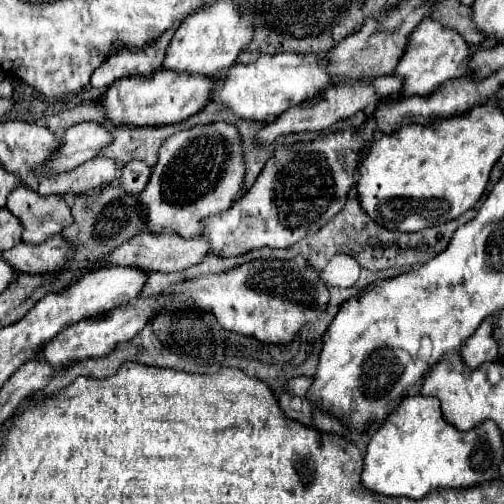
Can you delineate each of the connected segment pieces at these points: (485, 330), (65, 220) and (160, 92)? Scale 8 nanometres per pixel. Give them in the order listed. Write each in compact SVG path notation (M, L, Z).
M493 316L485 318L481 326L467 338L467 342L459 348L459 356L469 370L485 362L495 362L497 356L497 340L493 338Z
M27 186L11 190L7 208L21 218L23 242L41 244L73 222L69 206L61 196L39 196Z
M161 68L149 76L129 76L129 78L121 78L117 82L113 82L103 98L103 106L105 106L107 118L113 124L131 124L131 126L173 124L173 122L181 122L181 120L197 114L201 108L205 108L209 104L209 90L211 88L213 88L213 76L201 78L197 74L177 74L173 70Z

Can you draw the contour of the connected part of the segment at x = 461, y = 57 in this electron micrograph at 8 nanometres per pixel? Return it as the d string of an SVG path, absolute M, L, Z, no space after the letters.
M425 18L425 22L421 22L419 28L411 34L409 46L395 68L395 74L405 80L401 96L413 96L413 94L427 96L445 80L459 78L461 66L465 66L465 62L469 62L471 56L473 56L473 52L471 52L469 44L457 30L443 26L435 18Z

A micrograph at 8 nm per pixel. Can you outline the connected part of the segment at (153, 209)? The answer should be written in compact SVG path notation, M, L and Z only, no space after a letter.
M219 120L173 134L163 142L159 150L159 162L153 166L153 174L147 188L135 196L137 200L141 200L145 230L159 234L165 228L173 228L183 238L197 238L201 234L205 218L227 210L237 200L243 188L243 180L245 180L245 160L243 160L241 134L235 124Z

